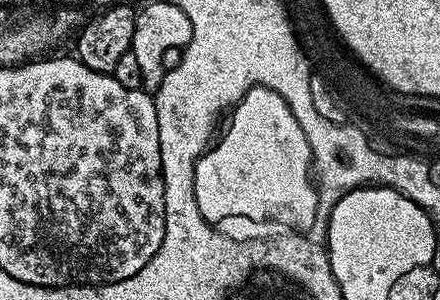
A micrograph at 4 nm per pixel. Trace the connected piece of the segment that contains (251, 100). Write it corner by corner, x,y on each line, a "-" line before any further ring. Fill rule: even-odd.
252,87
232,108
233,116
229,119
229,128
221,140
218,138
197,158
193,165
193,200
199,205
199,213
208,223
221,225
221,216
240,214
242,217
271,218
276,216
284,225
293,227
300,233
309,233
317,219
318,184
310,173
314,170
315,147
303,133
295,113
291,113
287,101
275,93
275,89
-
221,173
251,173
255,175
221,175

